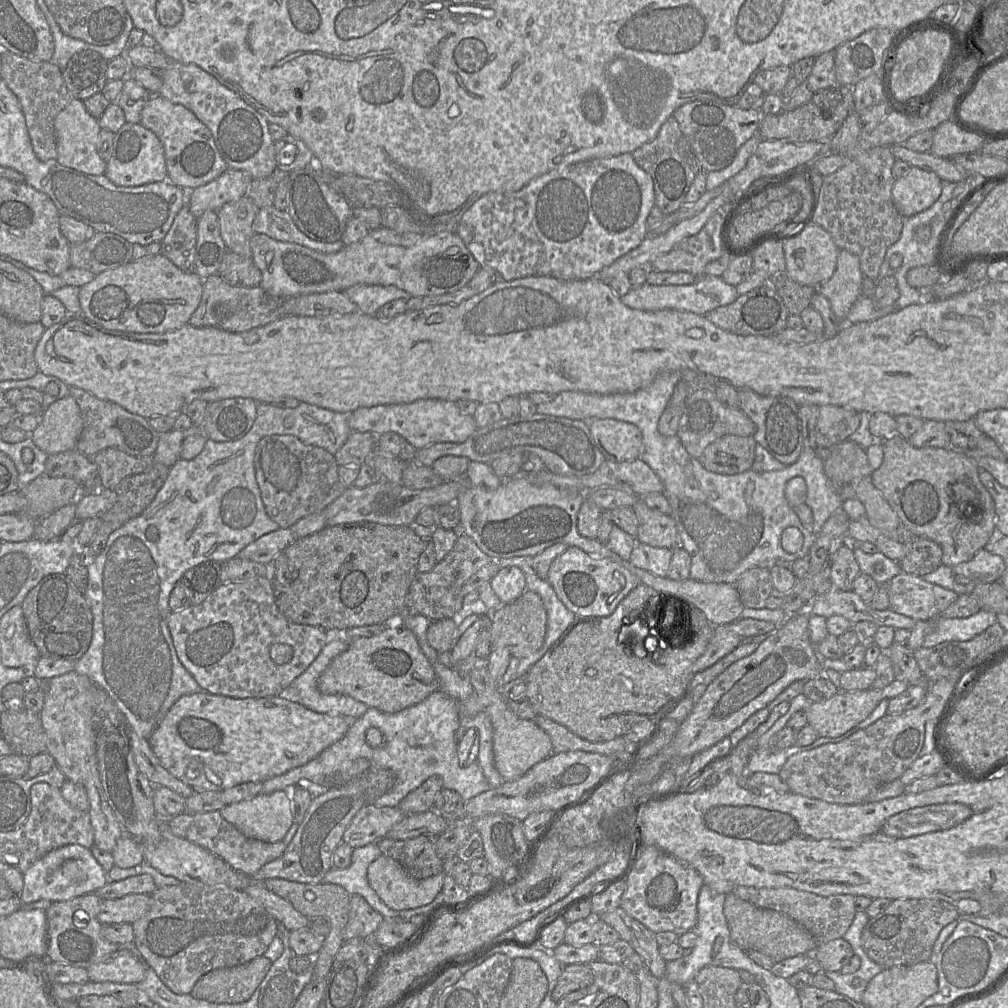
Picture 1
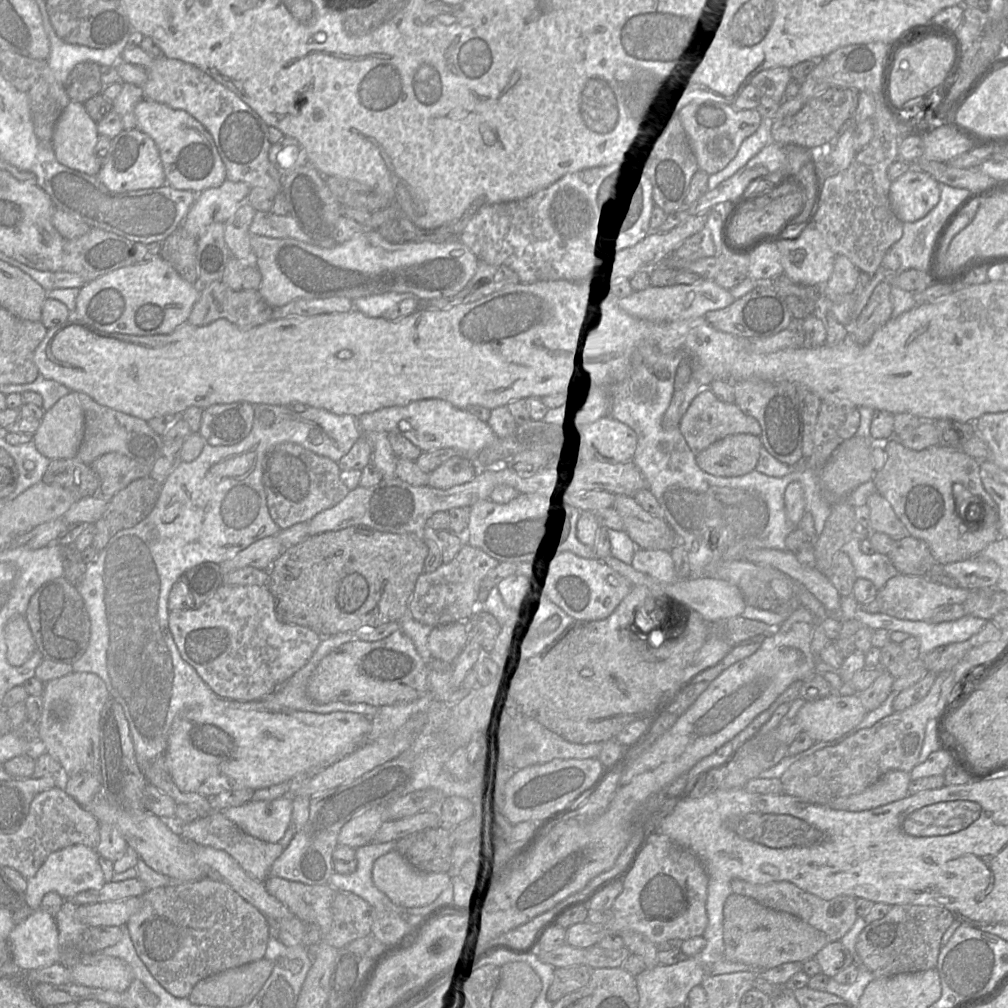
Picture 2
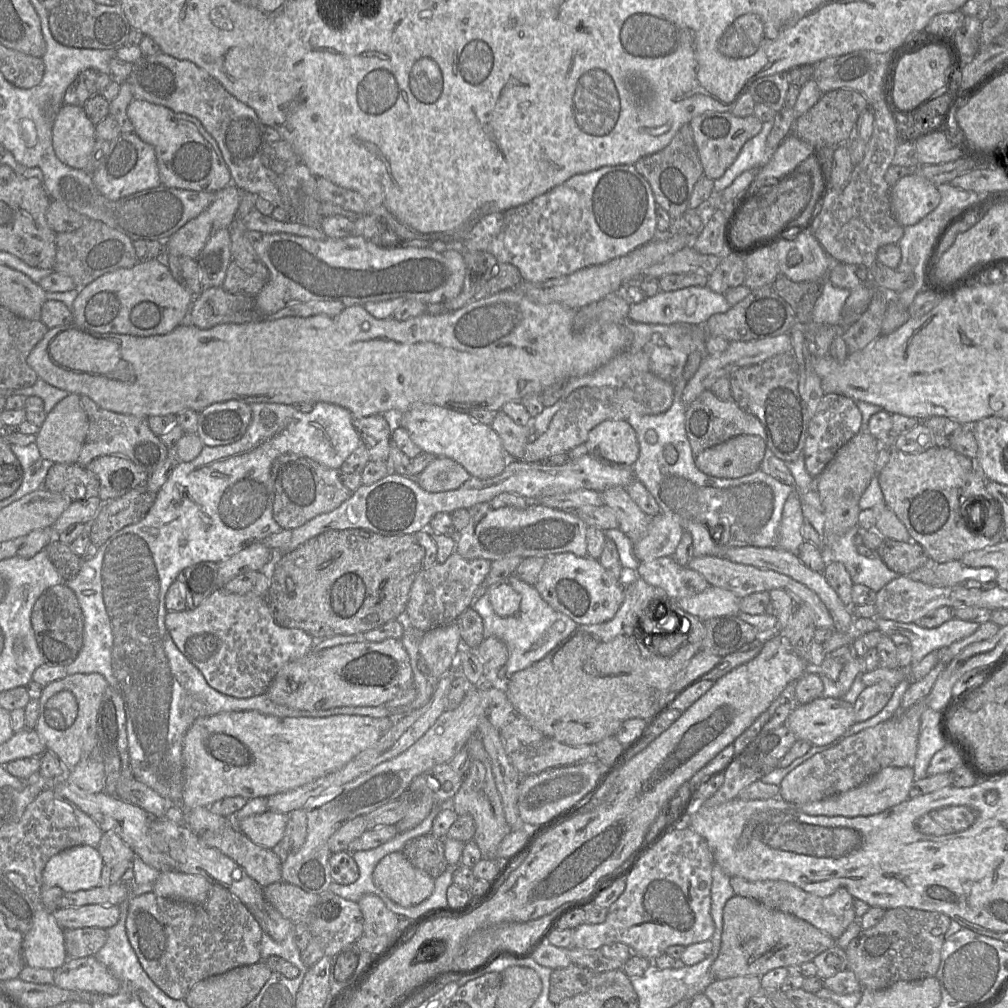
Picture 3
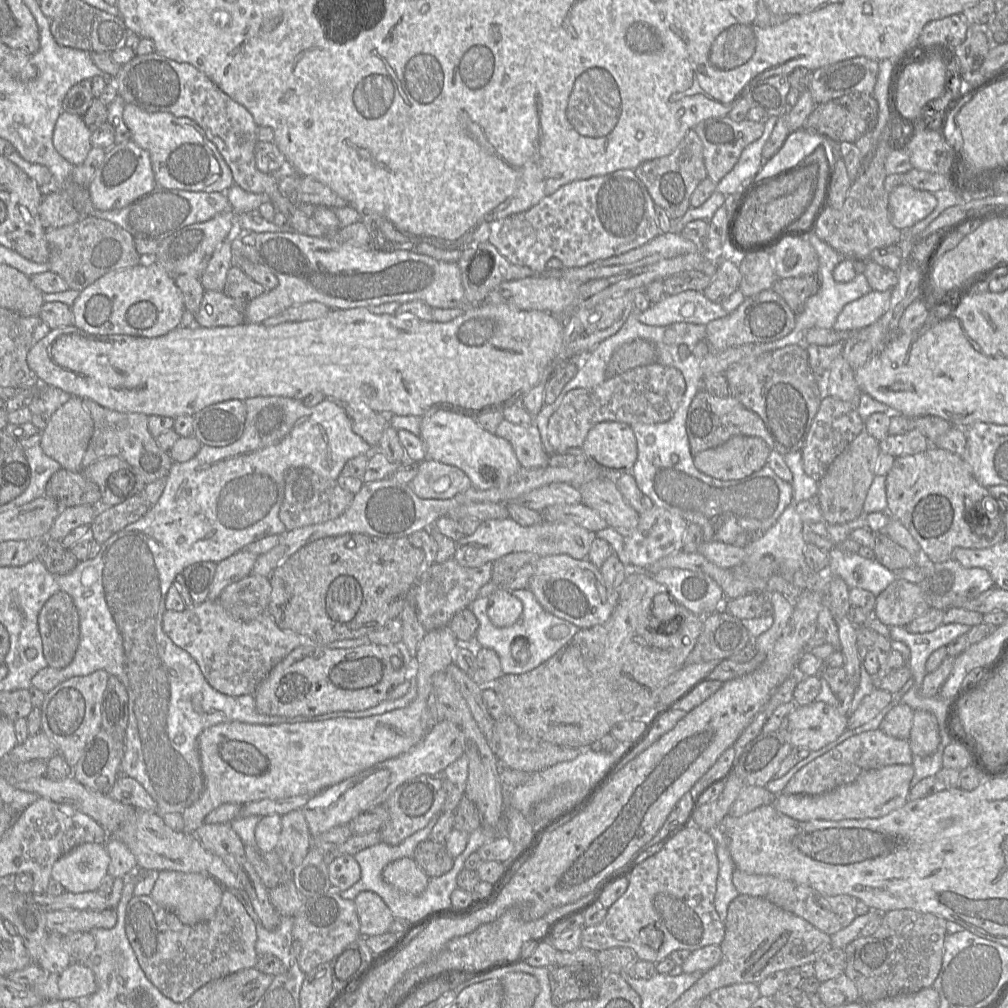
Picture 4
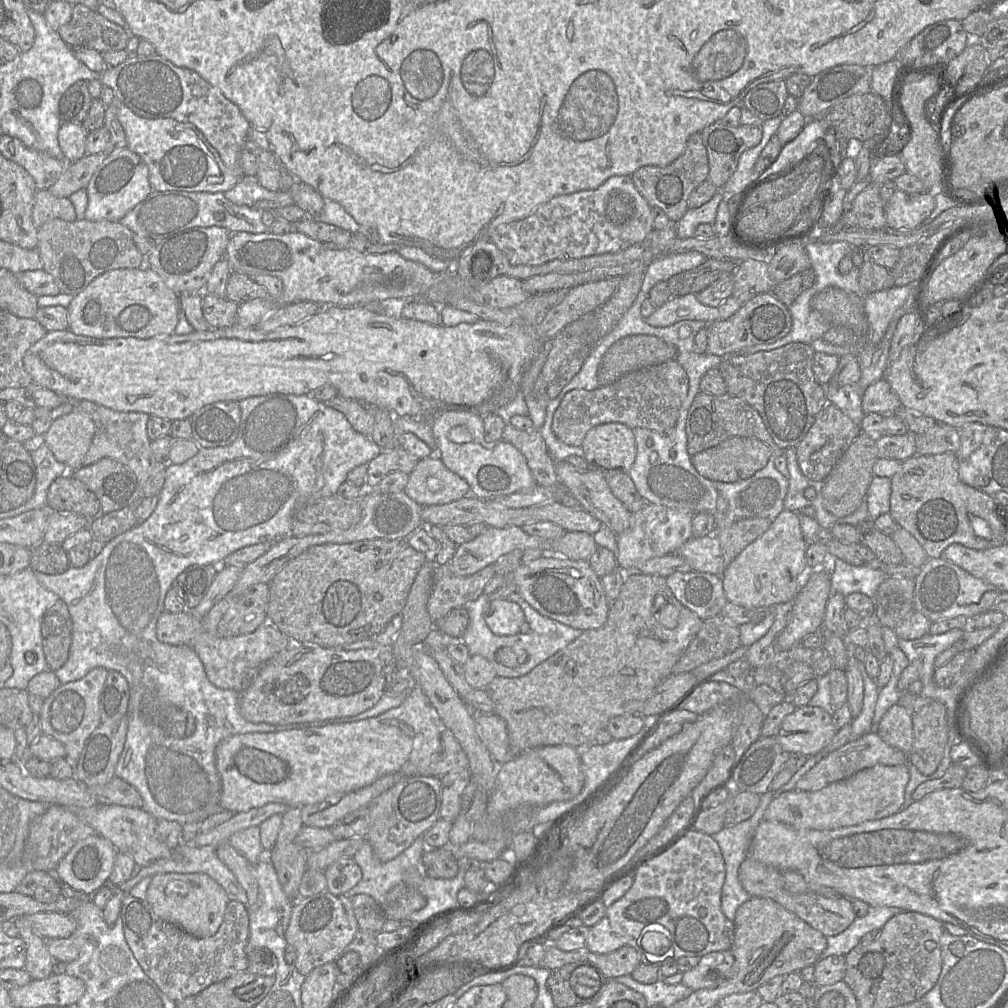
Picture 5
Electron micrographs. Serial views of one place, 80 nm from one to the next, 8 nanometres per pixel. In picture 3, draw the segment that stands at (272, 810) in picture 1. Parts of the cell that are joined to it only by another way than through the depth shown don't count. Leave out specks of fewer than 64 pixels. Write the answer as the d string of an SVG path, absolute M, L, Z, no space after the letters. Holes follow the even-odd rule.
M267 810L242 819L237 827L255 844L273 849L283 839L286 826L286 814Z

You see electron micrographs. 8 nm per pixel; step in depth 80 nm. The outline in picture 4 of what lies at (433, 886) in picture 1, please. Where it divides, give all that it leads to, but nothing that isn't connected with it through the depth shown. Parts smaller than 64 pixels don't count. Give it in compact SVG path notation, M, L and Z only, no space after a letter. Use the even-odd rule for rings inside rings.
M401 858L389 863L382 872L383 879L401 893L420 895L427 887L429 877L413 858Z

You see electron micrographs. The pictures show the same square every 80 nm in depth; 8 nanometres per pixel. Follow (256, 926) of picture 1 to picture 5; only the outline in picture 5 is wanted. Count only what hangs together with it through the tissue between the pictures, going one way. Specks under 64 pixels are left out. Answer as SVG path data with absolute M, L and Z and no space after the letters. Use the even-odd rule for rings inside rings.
M124 893L121 917L126 941L145 974L171 1000L194 997L212 984L247 971L245 951L249 937L248 909L239 901L227 903L223 922L215 935L197 938L160 919L147 900Z

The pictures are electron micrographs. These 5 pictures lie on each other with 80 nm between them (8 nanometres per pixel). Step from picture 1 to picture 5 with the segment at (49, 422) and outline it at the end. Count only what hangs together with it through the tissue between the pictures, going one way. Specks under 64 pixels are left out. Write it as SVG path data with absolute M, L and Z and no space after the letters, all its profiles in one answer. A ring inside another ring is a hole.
M77 406L68 414L55 419L43 434L45 445L69 471L82 467L95 434L95 423L87 412Z

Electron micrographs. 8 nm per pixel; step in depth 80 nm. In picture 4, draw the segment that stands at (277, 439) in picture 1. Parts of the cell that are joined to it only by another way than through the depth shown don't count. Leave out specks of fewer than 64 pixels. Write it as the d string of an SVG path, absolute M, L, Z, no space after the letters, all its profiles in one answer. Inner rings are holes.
M294 467L285 473L285 492L279 518L287 531L333 520L351 505L354 494L341 488L337 480L319 476L306 467Z

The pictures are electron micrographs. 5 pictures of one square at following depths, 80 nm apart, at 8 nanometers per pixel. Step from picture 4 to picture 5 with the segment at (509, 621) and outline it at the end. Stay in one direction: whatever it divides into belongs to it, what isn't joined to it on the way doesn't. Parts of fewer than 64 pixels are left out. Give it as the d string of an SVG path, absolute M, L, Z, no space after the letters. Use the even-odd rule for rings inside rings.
M508 599L492 600L488 603L484 616L489 629L497 636L515 635L524 629L524 611Z

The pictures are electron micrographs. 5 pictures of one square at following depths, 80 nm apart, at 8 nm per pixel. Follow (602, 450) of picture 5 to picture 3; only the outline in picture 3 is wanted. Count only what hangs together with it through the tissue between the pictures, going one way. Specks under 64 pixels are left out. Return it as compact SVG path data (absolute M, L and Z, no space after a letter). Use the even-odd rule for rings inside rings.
M605 420L589 433L587 455L605 466L632 468L639 456L639 443L634 429L625 420Z

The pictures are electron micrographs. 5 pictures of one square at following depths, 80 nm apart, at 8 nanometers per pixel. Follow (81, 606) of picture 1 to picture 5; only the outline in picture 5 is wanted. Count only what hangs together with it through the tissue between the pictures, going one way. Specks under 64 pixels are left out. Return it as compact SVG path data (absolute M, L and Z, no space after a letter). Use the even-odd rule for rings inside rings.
M58 599L44 614L41 623L42 645L49 669L61 668L69 657L72 618L67 604Z

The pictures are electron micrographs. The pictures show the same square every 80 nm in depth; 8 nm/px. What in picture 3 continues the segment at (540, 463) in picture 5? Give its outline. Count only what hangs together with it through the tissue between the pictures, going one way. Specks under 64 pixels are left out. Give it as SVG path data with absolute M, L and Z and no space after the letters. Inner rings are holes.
M501 410L496 412L491 427L499 436L509 460L522 459L526 445L540 436L536 433L533 435L531 423L518 425Z

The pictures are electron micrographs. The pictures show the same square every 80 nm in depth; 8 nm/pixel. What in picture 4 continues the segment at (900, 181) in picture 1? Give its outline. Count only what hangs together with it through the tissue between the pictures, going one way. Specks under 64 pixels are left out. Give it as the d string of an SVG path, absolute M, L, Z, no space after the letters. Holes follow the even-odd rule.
M901 184L889 193L889 220L899 230L907 229L928 216L937 204L933 193Z

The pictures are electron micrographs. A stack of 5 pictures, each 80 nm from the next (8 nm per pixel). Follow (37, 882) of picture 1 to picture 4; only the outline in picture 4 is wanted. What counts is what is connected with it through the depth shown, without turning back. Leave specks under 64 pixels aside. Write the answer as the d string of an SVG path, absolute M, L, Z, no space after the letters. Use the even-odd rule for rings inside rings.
M84 843L54 863L51 878L71 893L97 891L109 862L105 844Z

